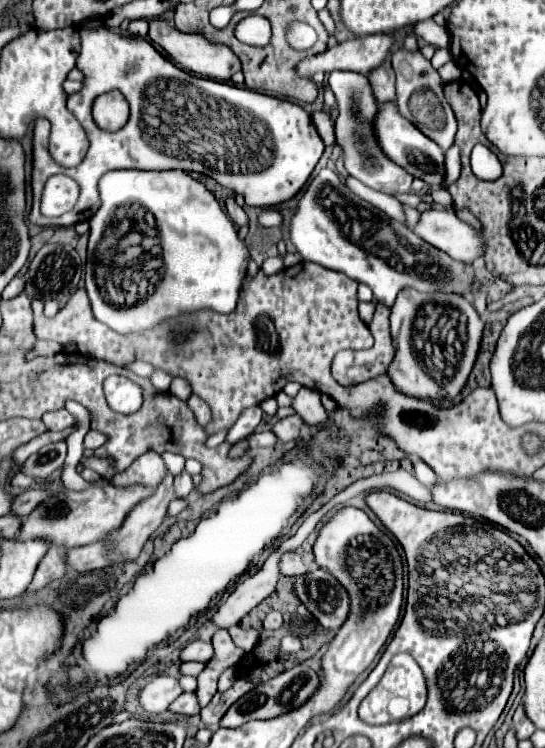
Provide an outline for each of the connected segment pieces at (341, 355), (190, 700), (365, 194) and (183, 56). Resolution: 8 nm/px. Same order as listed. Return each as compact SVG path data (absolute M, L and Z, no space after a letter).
M377 306L377 312L371 320L371 334L375 342L366 352L342 350L334 357L331 374L341 386L349 388L381 376L391 364L395 348L389 334L389 308Z
M181 694L171 706L169 706L171 712L175 714L185 714L185 716L193 716L193 714L199 714L199 704L197 704L197 696L195 694Z
M351 176L346 178L346 185L359 198L373 204L375 208L379 208L387 216L395 218L406 225L402 204L395 197L393 198L392 196L377 192Z
M151 18L149 20L149 40L153 44L161 46L175 64L179 64L181 68L185 68L185 70L189 70L189 72L193 72L195 76L201 76L201 78L227 82L235 72L241 70L241 64L239 64L237 56L227 46L211 44L199 34L183 34L177 28L169 26L163 18Z

